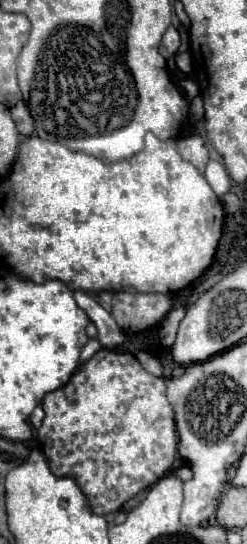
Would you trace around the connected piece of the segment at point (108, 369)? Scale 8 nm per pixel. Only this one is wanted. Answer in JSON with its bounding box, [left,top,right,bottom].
[35,348,177,516]

